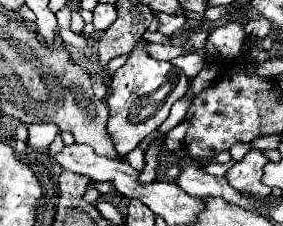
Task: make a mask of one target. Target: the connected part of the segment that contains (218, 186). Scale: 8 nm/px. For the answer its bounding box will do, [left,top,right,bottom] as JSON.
[176,165,266,209]

